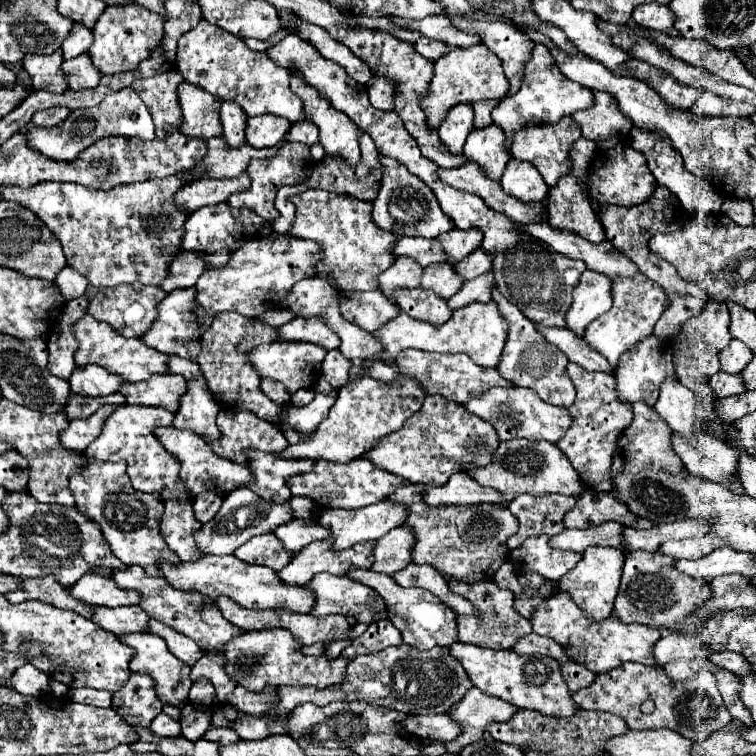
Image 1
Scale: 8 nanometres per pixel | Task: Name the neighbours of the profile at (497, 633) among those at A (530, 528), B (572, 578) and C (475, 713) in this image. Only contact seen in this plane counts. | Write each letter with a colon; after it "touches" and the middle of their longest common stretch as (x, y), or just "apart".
A: apart
B: apart
C: apart

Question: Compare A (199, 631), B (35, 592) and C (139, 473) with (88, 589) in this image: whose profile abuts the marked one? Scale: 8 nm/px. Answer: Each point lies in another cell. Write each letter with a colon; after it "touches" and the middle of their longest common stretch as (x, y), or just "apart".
A: touches (128, 589)
B: touches (79, 599)
C: apart

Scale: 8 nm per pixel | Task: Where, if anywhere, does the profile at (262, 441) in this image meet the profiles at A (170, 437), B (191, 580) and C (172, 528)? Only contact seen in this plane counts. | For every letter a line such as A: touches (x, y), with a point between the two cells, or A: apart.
A: touches (225, 458)
B: apart
C: apart

